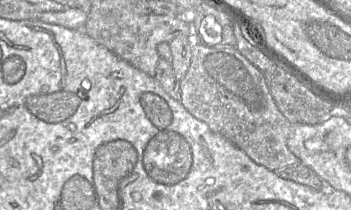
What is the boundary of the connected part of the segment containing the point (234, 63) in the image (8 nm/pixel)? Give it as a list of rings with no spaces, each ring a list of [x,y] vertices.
[[[195,45],[180,91],[181,103],[194,117],[231,141],[255,163],[271,171],[300,163],[287,146],[291,123],[278,109],[264,74],[235,47]]]

